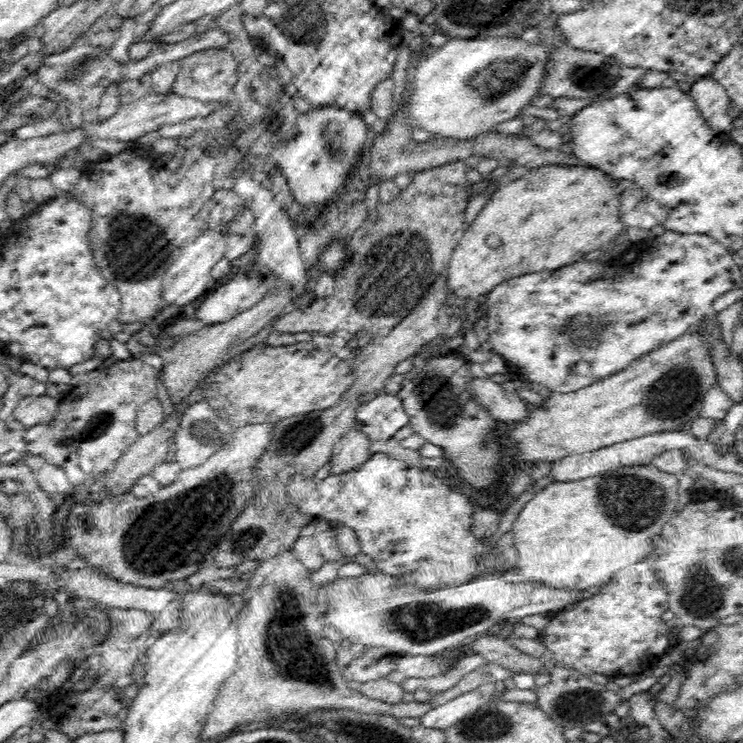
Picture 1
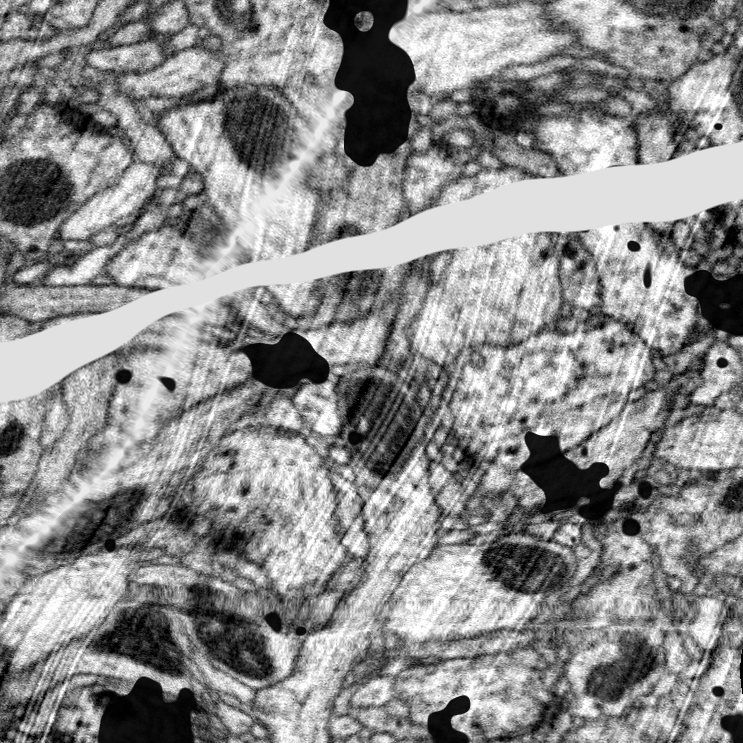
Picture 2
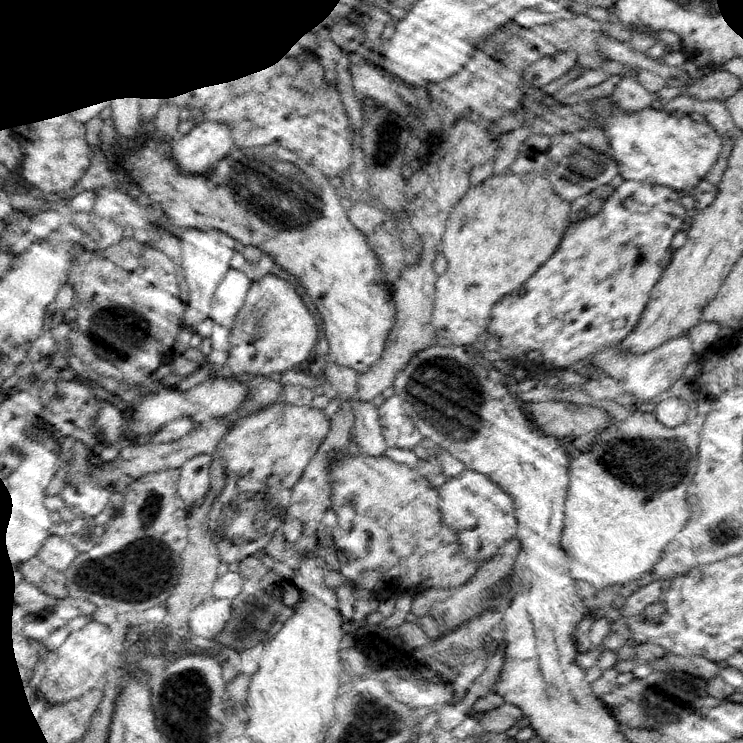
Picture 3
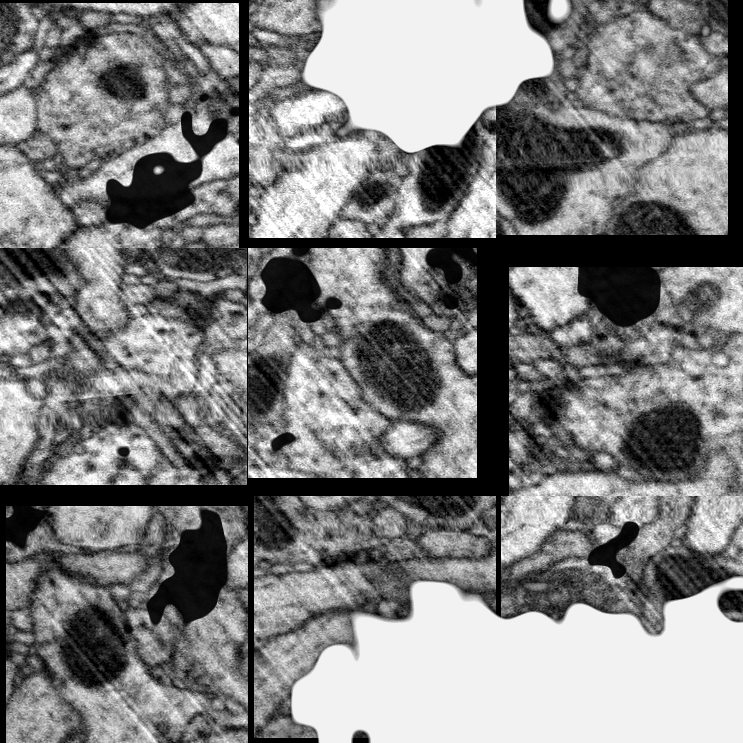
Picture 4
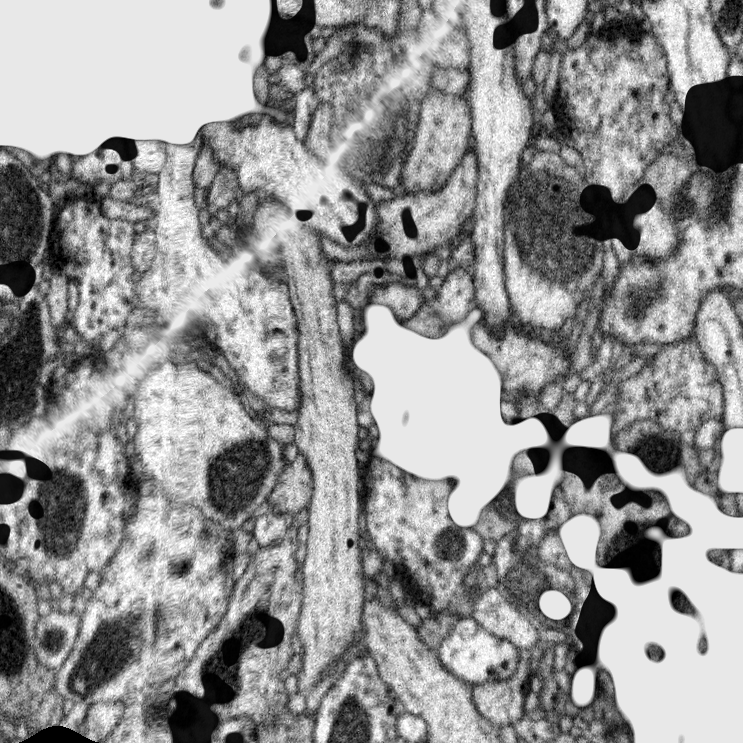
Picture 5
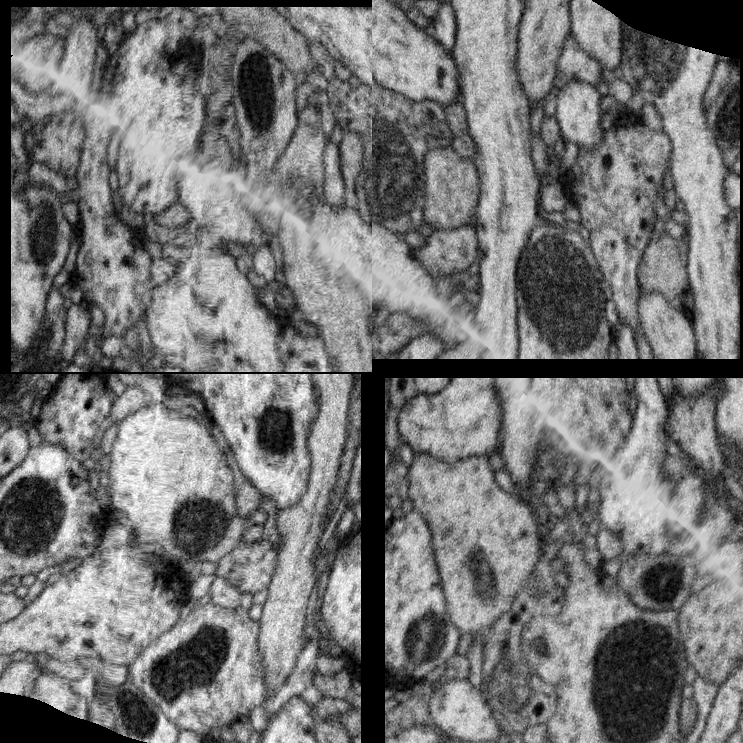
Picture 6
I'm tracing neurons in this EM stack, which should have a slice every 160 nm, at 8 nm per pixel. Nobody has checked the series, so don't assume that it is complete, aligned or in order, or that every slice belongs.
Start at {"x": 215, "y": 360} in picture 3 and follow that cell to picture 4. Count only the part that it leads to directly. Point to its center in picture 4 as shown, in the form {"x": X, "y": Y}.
{"x": 9, "y": 76}

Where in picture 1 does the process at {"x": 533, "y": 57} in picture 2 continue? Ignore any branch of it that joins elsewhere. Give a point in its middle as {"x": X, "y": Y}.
{"x": 463, "y": 90}

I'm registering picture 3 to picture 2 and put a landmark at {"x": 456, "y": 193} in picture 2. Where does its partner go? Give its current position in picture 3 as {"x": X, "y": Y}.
{"x": 465, "y": 203}

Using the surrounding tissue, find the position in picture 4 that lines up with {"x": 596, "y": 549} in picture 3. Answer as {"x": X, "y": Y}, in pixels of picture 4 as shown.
{"x": 2, "y": 420}

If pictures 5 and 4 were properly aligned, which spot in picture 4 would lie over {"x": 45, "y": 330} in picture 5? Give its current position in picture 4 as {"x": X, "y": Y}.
{"x": 86, "y": 280}

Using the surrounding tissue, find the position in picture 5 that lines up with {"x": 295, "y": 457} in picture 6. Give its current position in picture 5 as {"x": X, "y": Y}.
{"x": 299, "y": 388}

